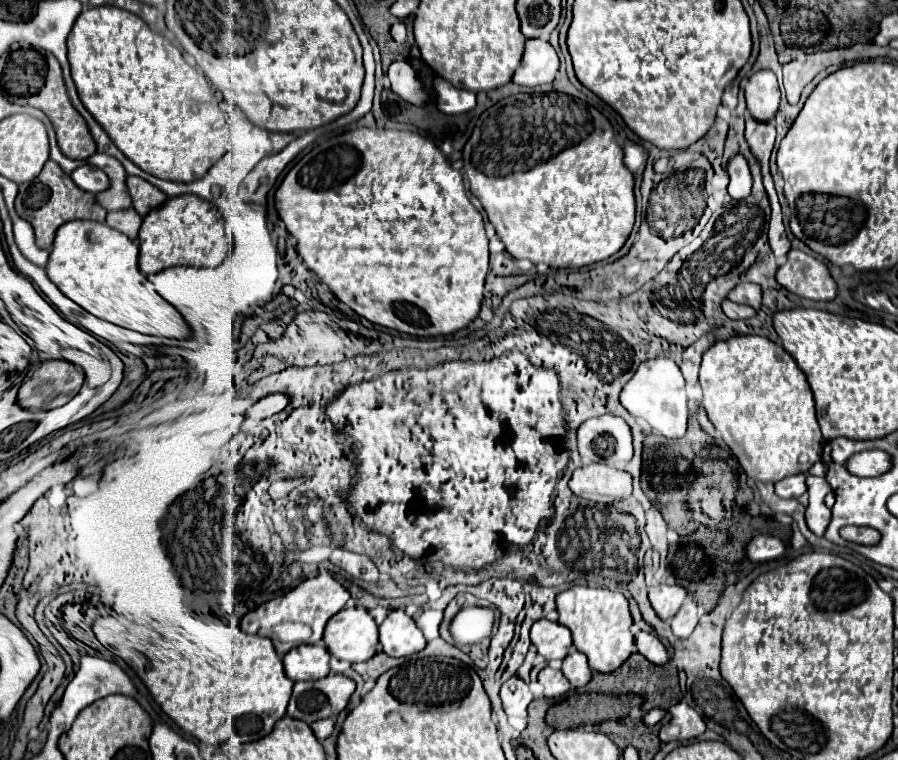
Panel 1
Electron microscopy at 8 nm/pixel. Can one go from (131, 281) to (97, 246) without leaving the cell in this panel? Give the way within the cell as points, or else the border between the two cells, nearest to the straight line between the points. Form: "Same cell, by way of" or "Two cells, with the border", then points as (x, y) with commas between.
Same cell, by way of (113, 263)

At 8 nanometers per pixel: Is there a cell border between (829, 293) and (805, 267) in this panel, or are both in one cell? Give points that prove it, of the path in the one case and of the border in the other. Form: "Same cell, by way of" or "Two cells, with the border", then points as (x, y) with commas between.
Same cell, by way of (813, 283)

